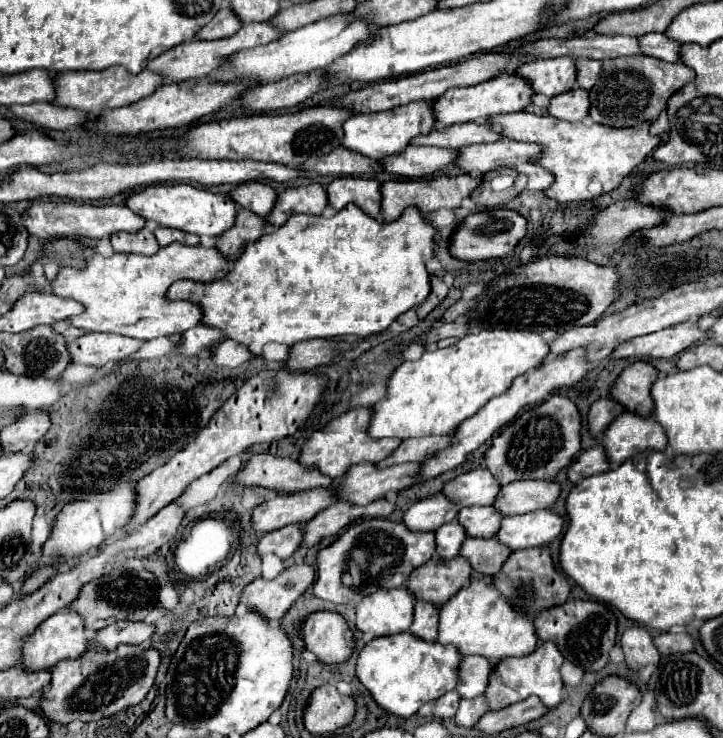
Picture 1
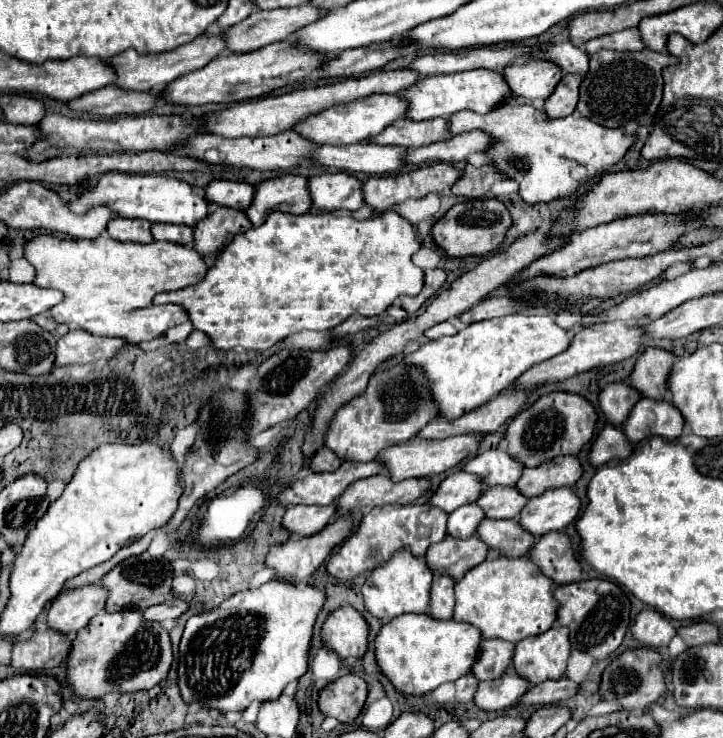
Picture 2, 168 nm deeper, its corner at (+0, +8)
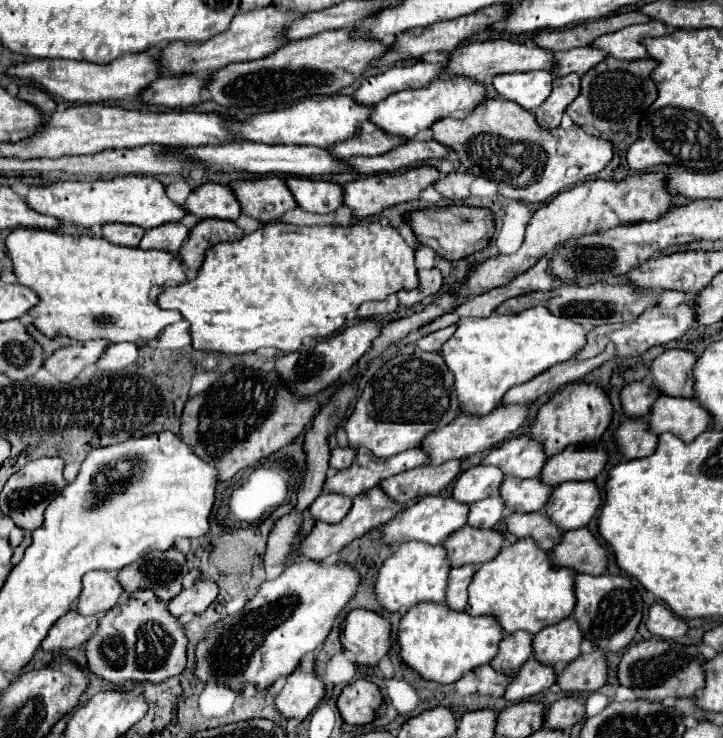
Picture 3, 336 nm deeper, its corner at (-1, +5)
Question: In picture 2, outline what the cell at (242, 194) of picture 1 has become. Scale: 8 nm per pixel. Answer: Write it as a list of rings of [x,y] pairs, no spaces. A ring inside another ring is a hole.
[[[214,179],[208,189],[206,197],[208,201],[216,205],[228,205],[232,209],[248,209],[254,199],[256,187],[246,181],[226,181],[226,179]]]

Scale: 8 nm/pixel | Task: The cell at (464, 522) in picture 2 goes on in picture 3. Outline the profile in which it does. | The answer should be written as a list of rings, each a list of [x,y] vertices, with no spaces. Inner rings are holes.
[[[491,496],[491,498],[485,498],[485,500],[471,504],[467,524],[473,528],[493,528],[503,518],[503,512],[505,512],[503,498]]]

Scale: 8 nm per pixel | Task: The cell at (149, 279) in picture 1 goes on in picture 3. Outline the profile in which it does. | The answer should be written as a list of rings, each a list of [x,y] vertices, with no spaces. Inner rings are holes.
[[[13,230],[7,240],[5,240],[5,246],[7,246],[7,254],[13,262],[13,272],[17,276],[17,282],[31,288],[37,296],[39,296],[39,302],[27,312],[31,318],[33,318],[33,324],[39,332],[43,332],[45,336],[49,338],[55,338],[55,336],[69,336],[73,340],[97,340],[97,338],[103,338],[103,340],[109,340],[109,342],[137,342],[137,340],[153,340],[157,338],[157,334],[181,320],[181,314],[179,312],[173,312],[173,310],[161,310],[153,300],[151,300],[151,290],[157,286],[157,288],[163,288],[167,282],[171,284],[183,284],[185,282],[185,272],[183,272],[183,264],[179,262],[179,258],[175,254],[169,254],[169,252],[161,252],[161,250],[139,250],[139,248],[127,248],[127,246],[117,246],[117,244],[111,244],[107,242],[105,238],[97,240],[93,236],[69,236],[69,234],[57,234],[57,232],[51,232],[51,230]]]

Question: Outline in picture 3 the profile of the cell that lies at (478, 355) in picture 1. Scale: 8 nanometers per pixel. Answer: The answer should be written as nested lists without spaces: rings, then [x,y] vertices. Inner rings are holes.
[[[533,306],[519,314],[491,314],[487,318],[461,318],[457,332],[441,348],[455,374],[459,412],[485,416],[501,406],[505,392],[531,380],[547,368],[573,358],[587,342],[587,332],[565,316],[553,316],[547,308]]]

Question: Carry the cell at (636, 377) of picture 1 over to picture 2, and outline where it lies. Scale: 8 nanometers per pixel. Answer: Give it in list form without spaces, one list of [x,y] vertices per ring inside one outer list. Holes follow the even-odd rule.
[[[648,347],[638,357],[638,361],[636,361],[630,377],[626,379],[626,383],[644,397],[664,399],[666,377],[668,377],[668,369],[672,367],[672,361],[674,361],[672,353],[668,353],[664,349]]]

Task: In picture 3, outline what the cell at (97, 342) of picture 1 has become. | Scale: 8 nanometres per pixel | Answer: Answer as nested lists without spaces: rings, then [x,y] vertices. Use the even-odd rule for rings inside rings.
[[[91,340],[59,348],[49,358],[45,358],[43,368],[47,368],[47,372],[55,376],[59,382],[71,382],[83,368],[99,360],[107,344],[107,340]]]

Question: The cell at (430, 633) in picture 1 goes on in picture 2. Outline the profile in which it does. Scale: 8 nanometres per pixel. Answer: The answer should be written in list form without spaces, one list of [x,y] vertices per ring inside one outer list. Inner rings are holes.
[[[440,575],[434,577],[430,589],[430,609],[428,615],[432,619],[452,619],[452,605],[454,605],[454,581],[452,577]]]

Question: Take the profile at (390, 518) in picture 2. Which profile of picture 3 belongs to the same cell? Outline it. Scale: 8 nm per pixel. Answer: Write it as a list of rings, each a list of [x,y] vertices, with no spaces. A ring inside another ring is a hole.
[[[425,496],[417,504],[405,508],[393,520],[389,520],[387,524],[381,526],[383,540],[387,544],[399,544],[405,540],[421,540],[427,544],[441,544],[455,530],[459,530],[461,526],[467,524],[467,516],[469,516],[469,504],[457,502],[451,496],[447,496],[447,498],[445,496]]]

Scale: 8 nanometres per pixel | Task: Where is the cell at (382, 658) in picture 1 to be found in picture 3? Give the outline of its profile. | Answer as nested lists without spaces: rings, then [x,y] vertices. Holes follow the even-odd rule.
[[[425,602],[417,604],[417,608],[409,608],[409,612],[401,618],[397,636],[401,658],[407,666],[417,670],[425,680],[451,684],[477,666],[489,664],[497,656],[503,630],[493,614],[471,616],[465,610],[455,612],[447,608],[447,604]]]

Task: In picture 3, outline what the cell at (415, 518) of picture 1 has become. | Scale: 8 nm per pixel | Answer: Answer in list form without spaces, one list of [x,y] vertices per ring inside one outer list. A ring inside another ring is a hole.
[[[475,466],[463,472],[453,488],[453,498],[465,504],[479,502],[493,494],[499,494],[499,486],[505,480],[501,468],[495,466]]]

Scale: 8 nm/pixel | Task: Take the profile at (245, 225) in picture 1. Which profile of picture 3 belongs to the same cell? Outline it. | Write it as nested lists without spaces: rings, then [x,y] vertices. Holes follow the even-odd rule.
[[[205,218],[199,220],[191,230],[187,240],[179,248],[179,258],[185,268],[197,272],[201,268],[205,250],[217,242],[233,242],[243,236],[243,230],[231,220]]]

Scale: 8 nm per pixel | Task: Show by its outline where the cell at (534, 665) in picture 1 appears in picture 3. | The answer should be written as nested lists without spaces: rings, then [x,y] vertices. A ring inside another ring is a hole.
[[[569,616],[559,620],[557,624],[551,624],[535,634],[533,648],[535,648],[535,660],[541,660],[543,664],[569,664],[573,662],[581,652],[579,644],[583,642],[583,634],[579,624]]]

